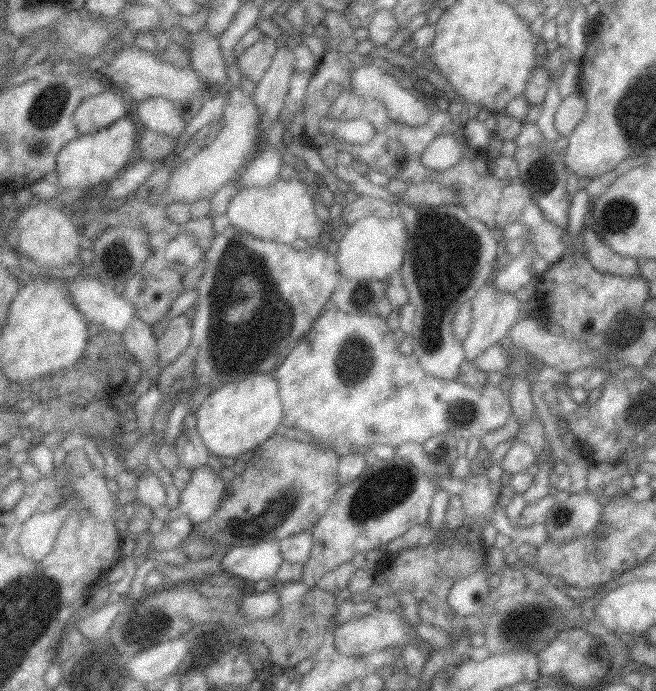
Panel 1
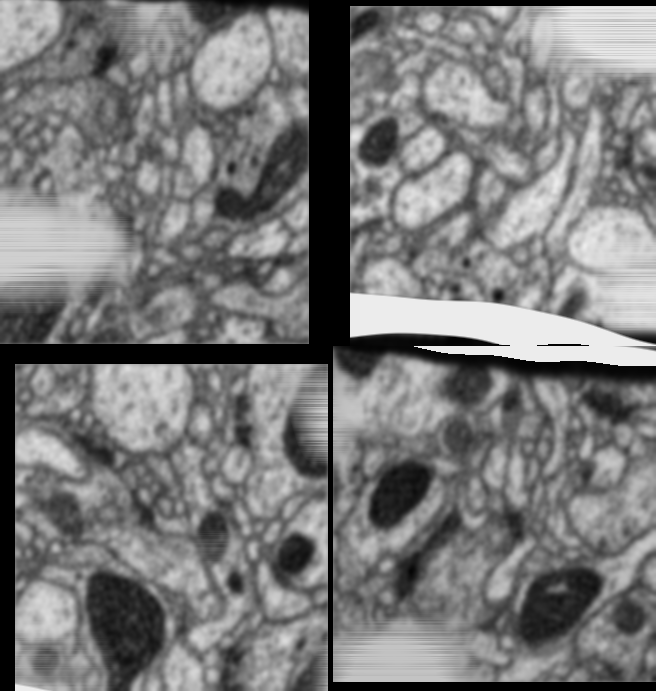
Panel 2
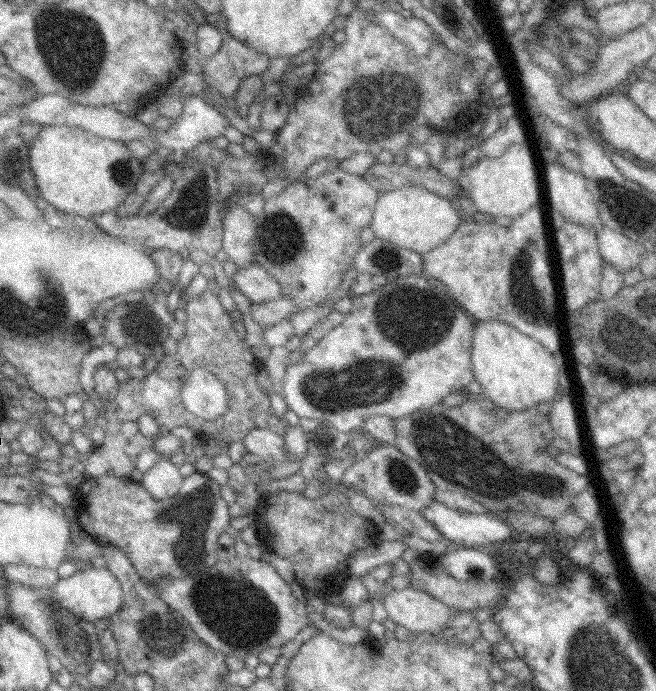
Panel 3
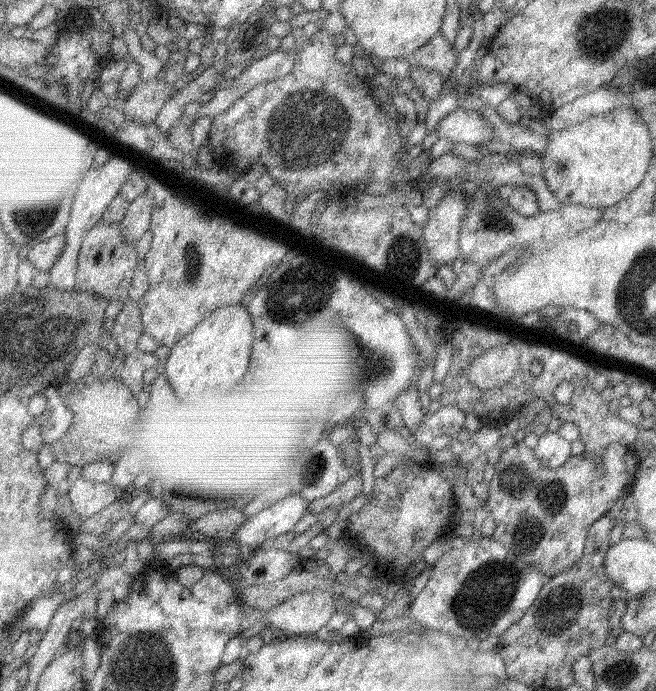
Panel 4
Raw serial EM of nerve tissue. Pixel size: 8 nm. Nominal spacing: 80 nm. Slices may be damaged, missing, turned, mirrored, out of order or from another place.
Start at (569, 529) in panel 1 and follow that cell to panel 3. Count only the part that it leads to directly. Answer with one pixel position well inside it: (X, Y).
(164, 480)

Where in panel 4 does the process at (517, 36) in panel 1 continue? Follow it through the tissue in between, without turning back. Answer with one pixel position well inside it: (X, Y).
(397, 1)

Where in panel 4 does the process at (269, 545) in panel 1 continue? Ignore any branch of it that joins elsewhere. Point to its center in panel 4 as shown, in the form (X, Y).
(283, 517)

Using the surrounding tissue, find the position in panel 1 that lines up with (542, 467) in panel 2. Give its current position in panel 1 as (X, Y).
(518, 499)

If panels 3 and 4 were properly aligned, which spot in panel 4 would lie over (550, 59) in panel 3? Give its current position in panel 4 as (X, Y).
(98, 90)

